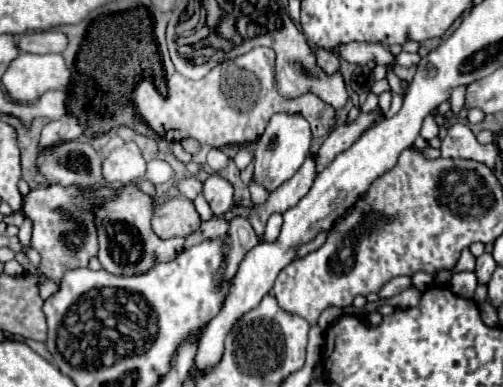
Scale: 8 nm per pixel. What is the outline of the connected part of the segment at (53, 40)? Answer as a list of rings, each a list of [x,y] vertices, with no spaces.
[[[30,32],[16,38],[16,46],[20,52],[30,54],[48,54],[48,52],[64,52],[68,38],[62,32]]]

